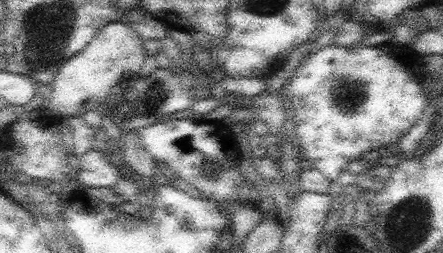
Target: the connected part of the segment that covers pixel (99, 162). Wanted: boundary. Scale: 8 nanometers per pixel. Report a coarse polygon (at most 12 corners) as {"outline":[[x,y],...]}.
{"outline":[[99,149],[80,159],[78,178],[87,187],[115,188],[123,177]]}

